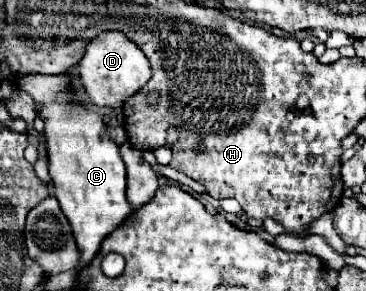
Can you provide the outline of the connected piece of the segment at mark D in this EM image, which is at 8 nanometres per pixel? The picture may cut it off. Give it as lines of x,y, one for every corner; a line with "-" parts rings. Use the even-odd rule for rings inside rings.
106,30
86,46
84,58
78,62
78,74
92,104
120,108
128,96
136,94
150,80
152,70
146,54
132,40
118,30

